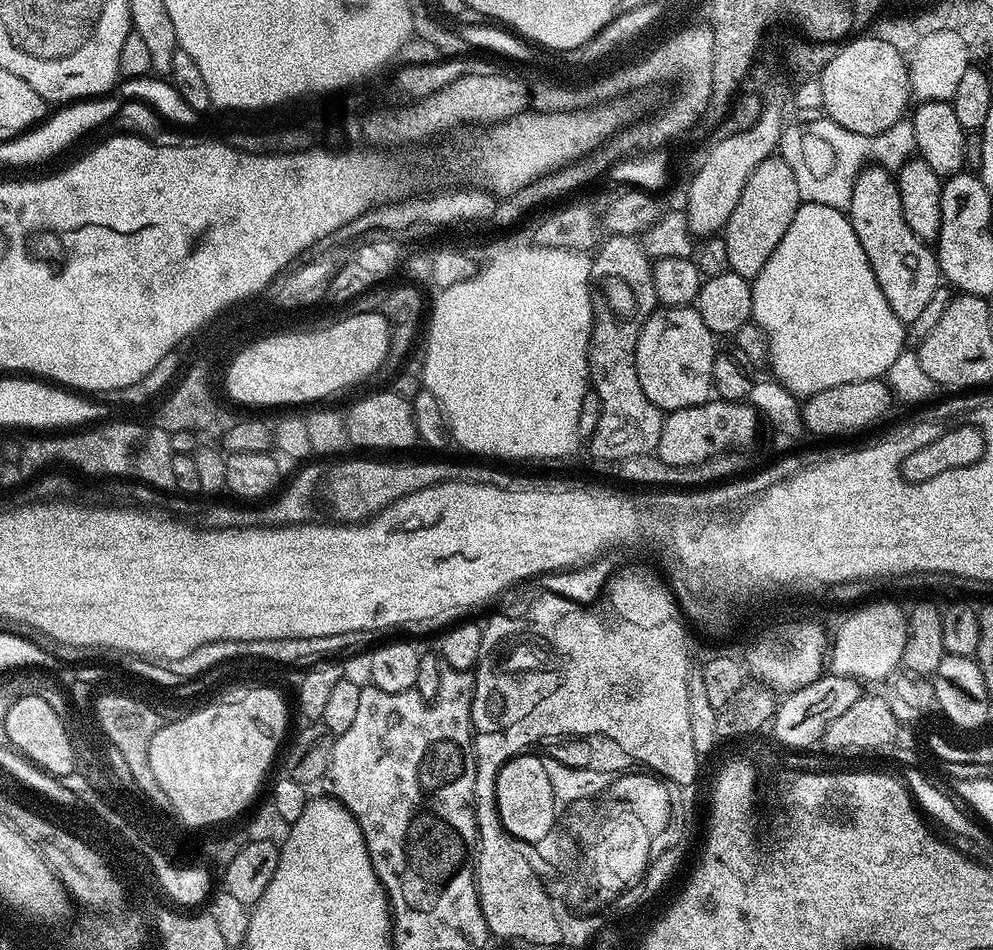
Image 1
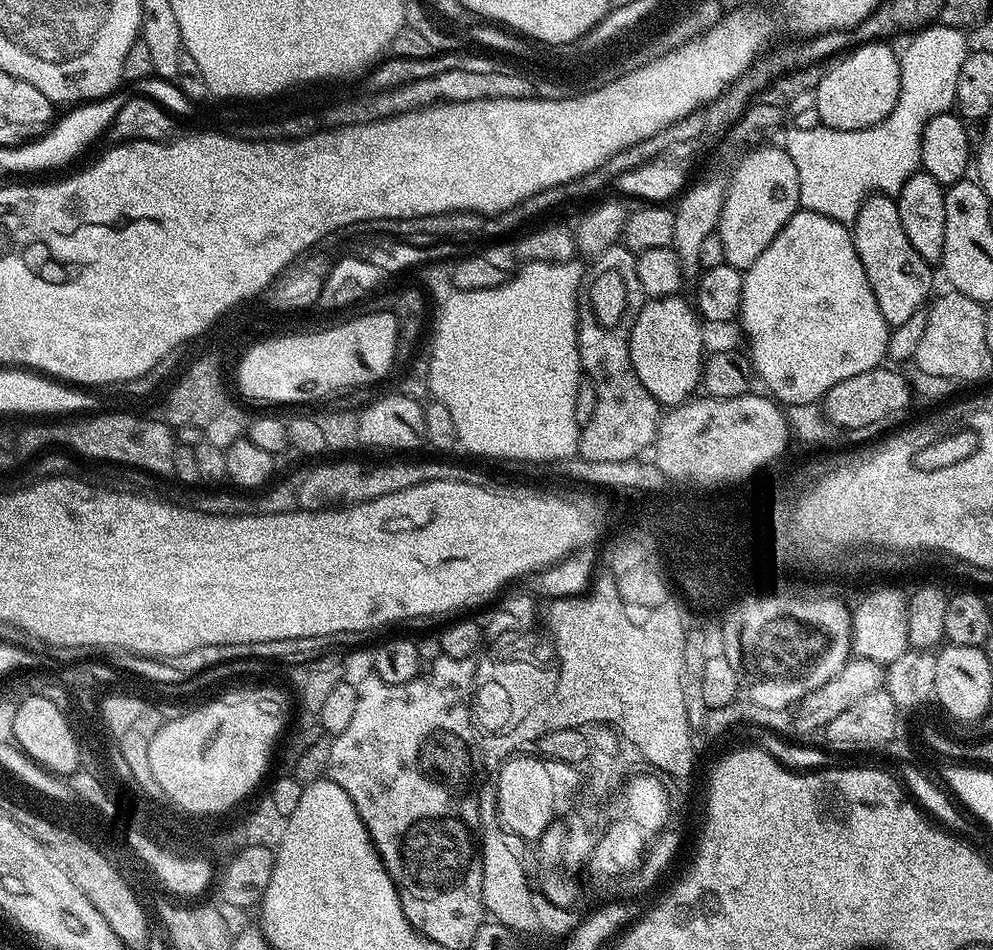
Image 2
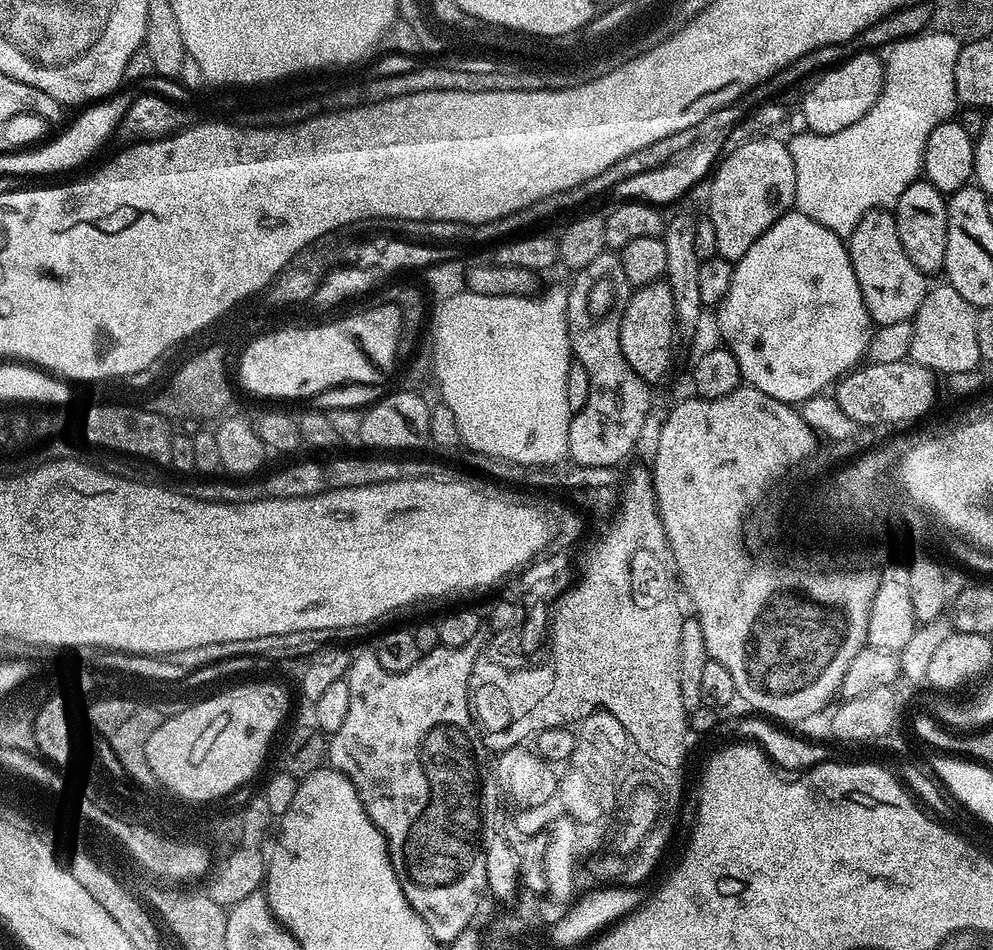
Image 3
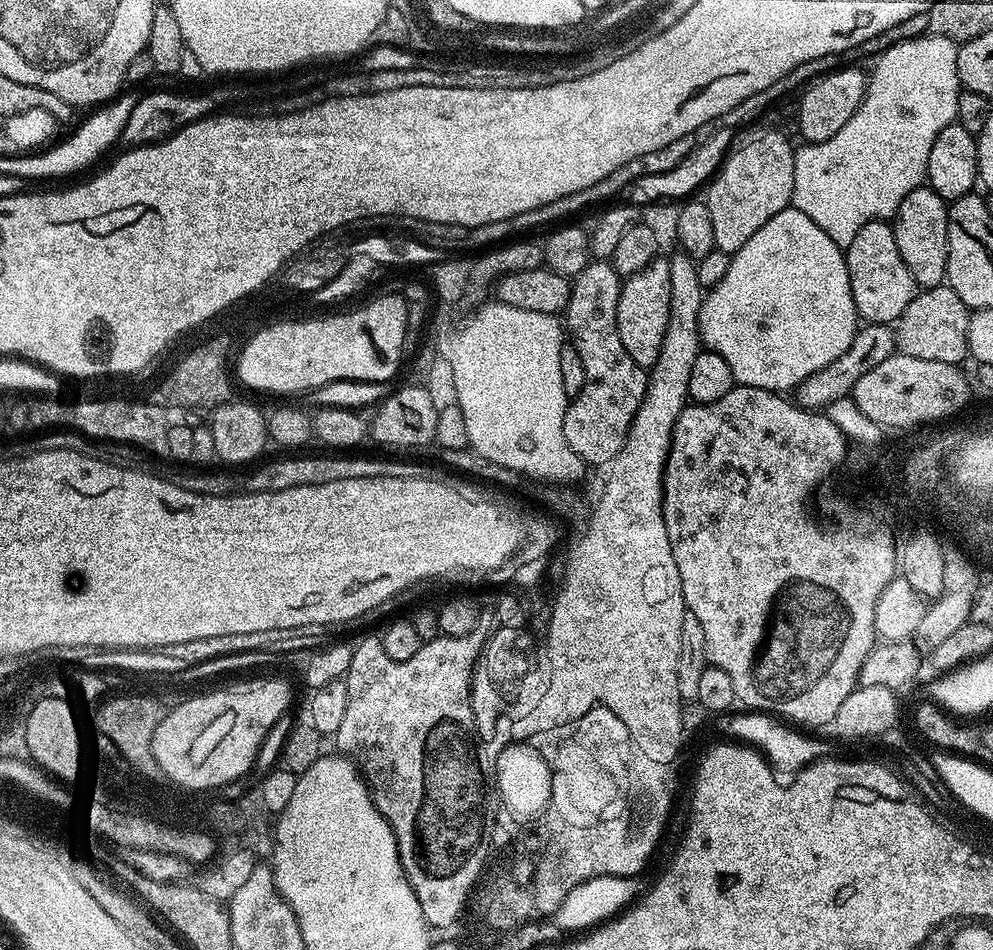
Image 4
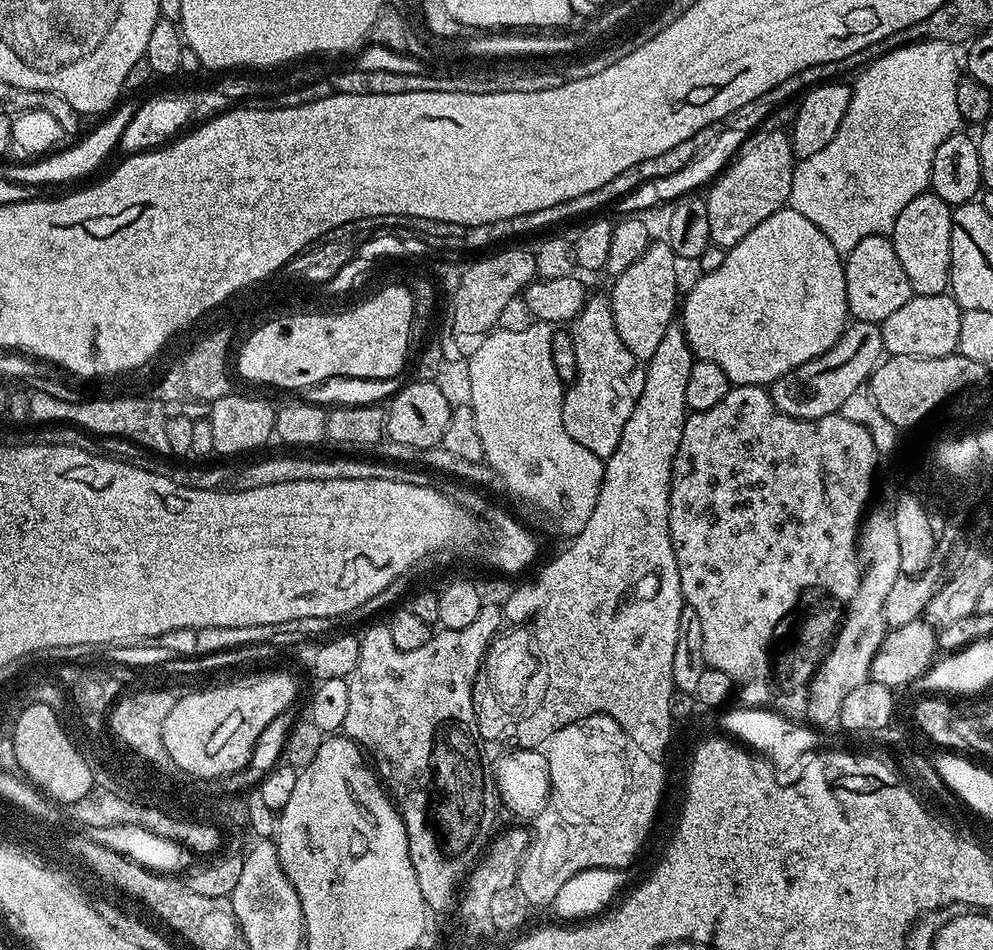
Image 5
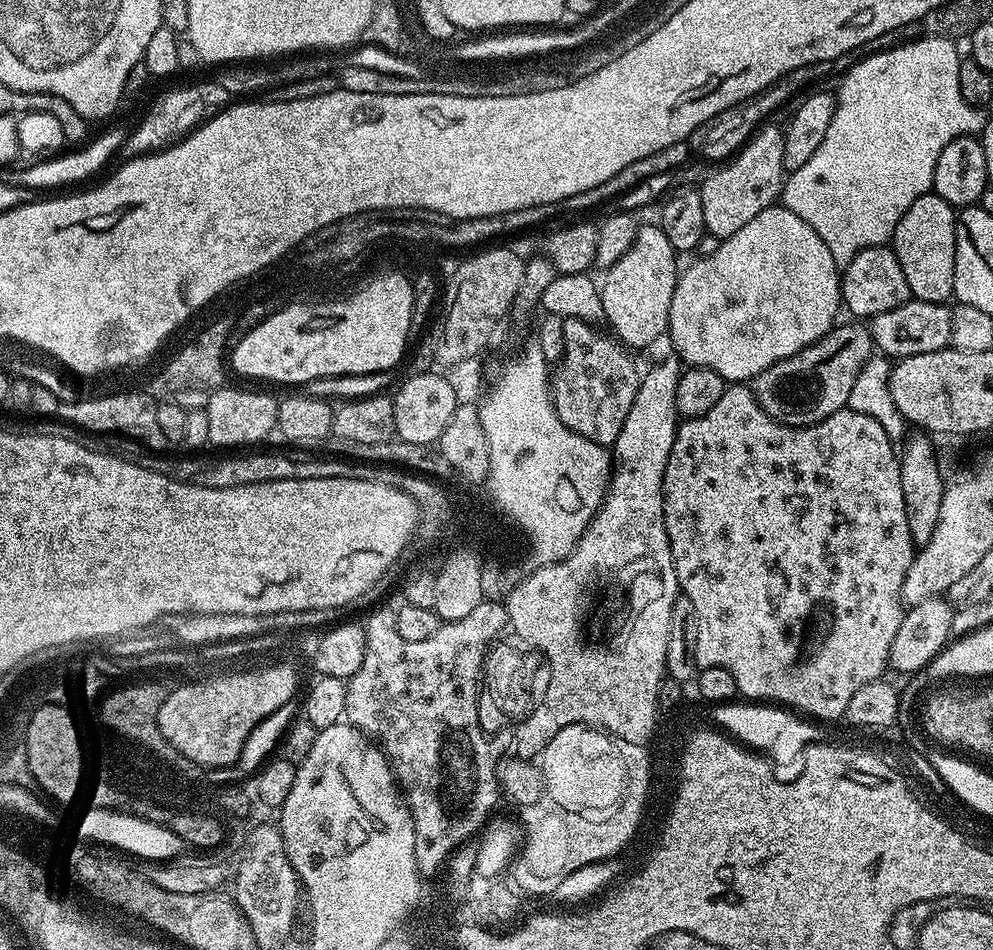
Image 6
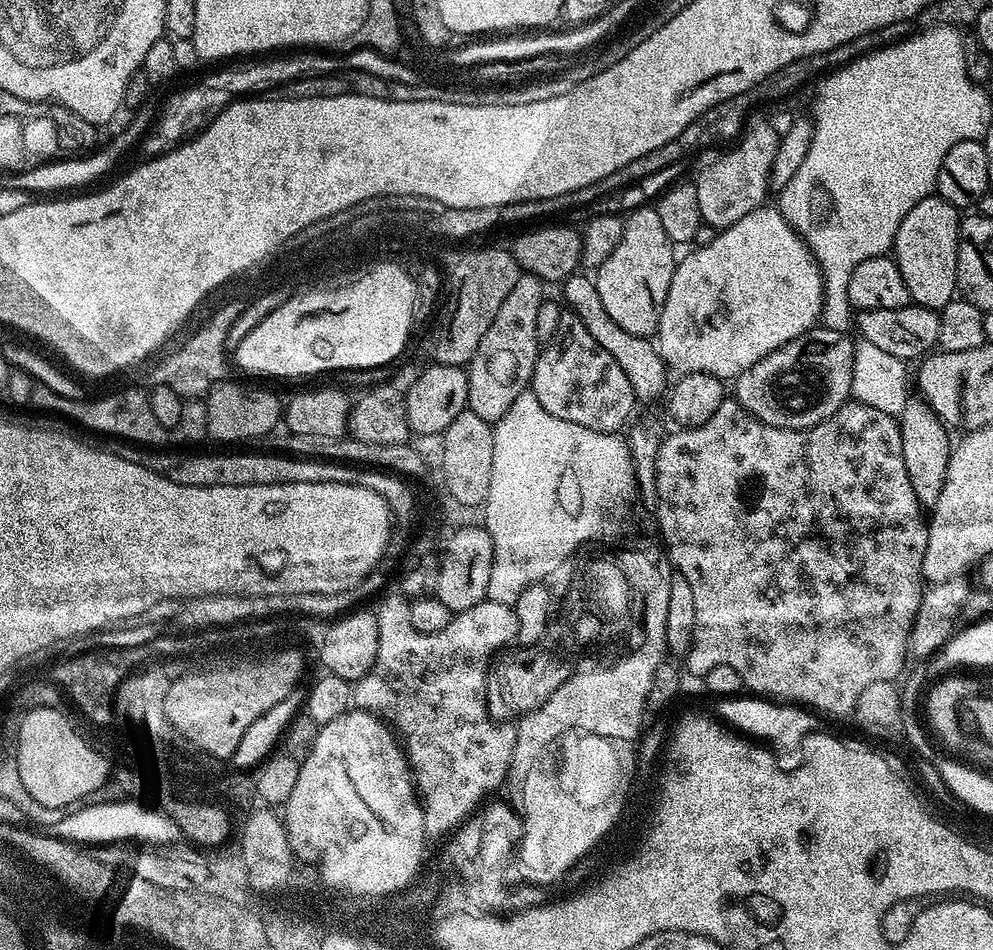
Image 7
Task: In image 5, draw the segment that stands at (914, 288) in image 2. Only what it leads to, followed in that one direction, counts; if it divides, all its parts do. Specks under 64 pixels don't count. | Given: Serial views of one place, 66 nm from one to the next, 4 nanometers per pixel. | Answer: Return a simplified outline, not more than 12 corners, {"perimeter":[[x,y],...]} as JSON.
{"perimeter":[[887,235],[846,253],[848,315],[878,326],[914,295]]}

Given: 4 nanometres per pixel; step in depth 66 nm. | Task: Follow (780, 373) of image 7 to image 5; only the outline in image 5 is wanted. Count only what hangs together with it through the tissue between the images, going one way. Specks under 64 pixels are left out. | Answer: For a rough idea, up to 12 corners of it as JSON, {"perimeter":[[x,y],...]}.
{"perimeter":[[849,323],[826,354],[770,385],[799,420],[835,416],[884,355],[877,325]]}

